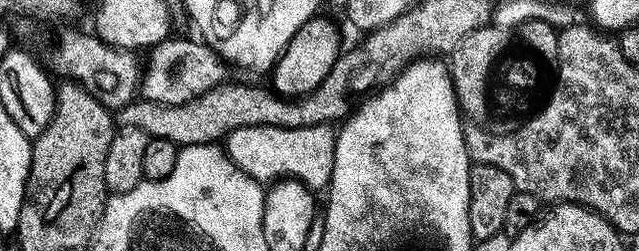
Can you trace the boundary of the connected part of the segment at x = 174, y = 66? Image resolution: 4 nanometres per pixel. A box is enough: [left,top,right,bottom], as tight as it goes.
[143,36,231,106]

